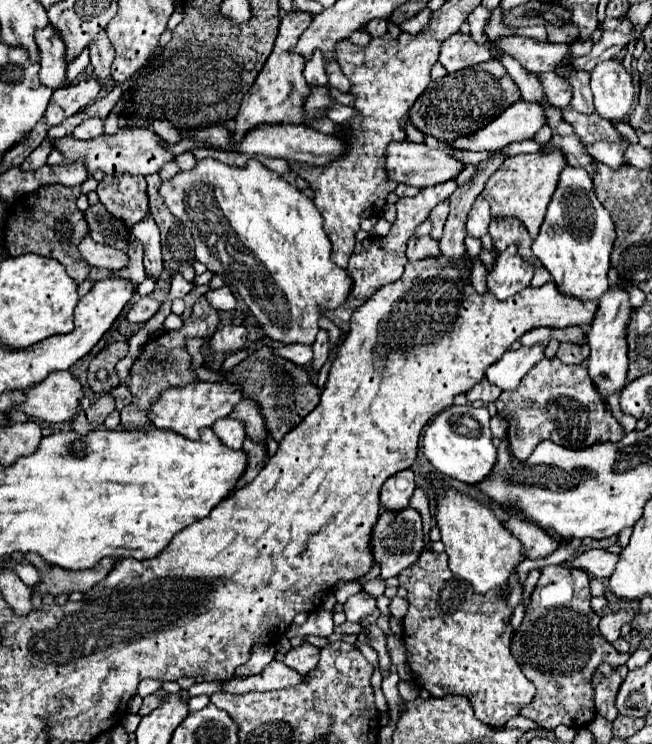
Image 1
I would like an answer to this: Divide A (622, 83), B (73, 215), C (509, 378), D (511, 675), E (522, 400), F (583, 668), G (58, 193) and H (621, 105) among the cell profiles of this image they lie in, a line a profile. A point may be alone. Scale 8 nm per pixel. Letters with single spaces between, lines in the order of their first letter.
A H
B G
C
D
E
F

